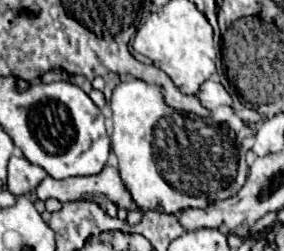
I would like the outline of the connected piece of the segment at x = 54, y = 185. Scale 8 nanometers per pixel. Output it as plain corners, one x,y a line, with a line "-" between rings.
106,166
98,176
78,176
78,178
64,178
64,180
46,176
30,192
30,200
46,202
48,198
56,198
60,202
86,200
86,202
96,202
100,206
104,206
106,202
114,202
118,208
124,208
128,212
138,210
118,170
110,166

